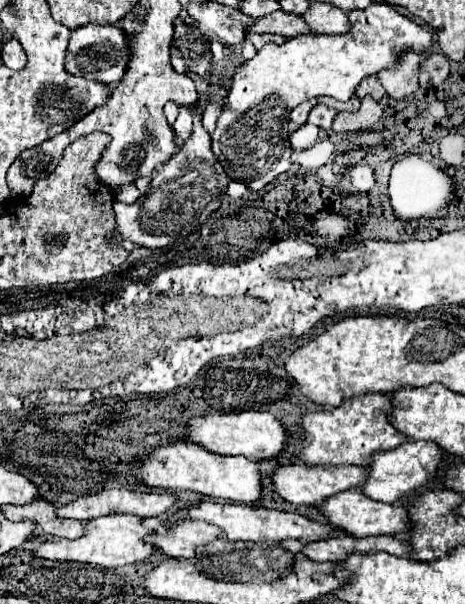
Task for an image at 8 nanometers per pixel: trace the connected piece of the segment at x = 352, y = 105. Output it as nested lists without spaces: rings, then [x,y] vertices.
[[[322,96],[322,98],[318,98],[318,102],[322,102],[322,104],[326,104],[326,106],[334,108],[334,110],[338,110],[338,112],[342,112],[342,110],[346,110],[346,112],[356,112],[356,110],[358,110],[358,106],[360,106],[360,100],[358,100],[356,96],[354,96],[354,98],[350,98],[348,102],[338,102],[338,100],[334,100],[334,98]]]

